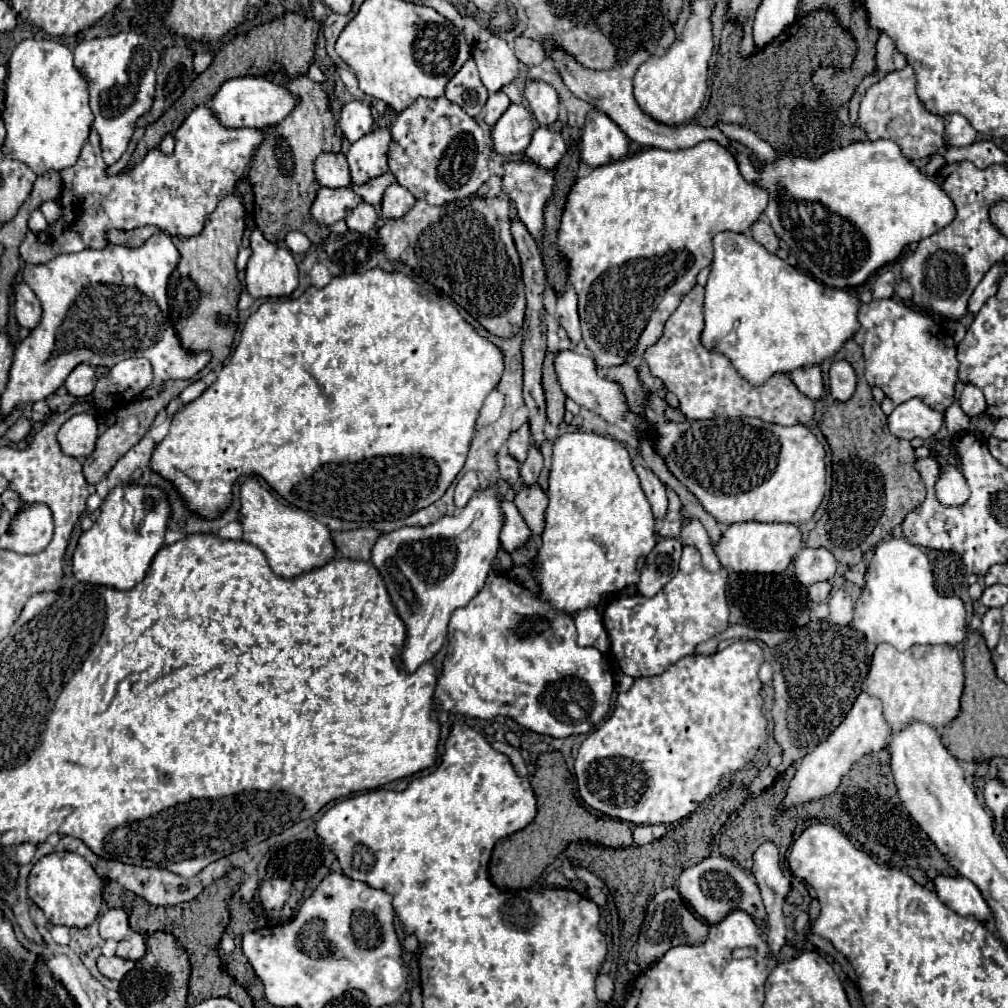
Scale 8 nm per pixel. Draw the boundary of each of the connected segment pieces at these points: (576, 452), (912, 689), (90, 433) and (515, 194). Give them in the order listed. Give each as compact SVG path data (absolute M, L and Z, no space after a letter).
M576 430L562 434L554 444L548 500L546 528L542 532L542 548L538 554L540 574L536 578L542 588L542 600L548 600L548 604L568 614L576 614L580 608L598 606L608 594L620 592L630 584L638 584L638 564L656 546L656 532L650 504L640 488L624 444L596 432Z
M878 644L864 684L866 692L872 692L872 696L882 700L884 718L894 732L912 720L926 722L932 728L942 728L954 720L960 710L960 696L964 690L962 660L952 646L916 646L908 652L898 652L892 644Z
M74 414L58 430L58 442L68 456L90 456L98 438L98 426L92 414Z
M520 160L520 162L506 162L504 164L504 176L502 176L502 192L508 194L512 200L520 222L528 228L528 232L540 240L542 230L544 230L544 208L548 200L554 194L554 174L546 168L540 168L532 160Z

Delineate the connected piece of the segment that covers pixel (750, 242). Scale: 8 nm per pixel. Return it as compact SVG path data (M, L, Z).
M718 232L714 236L714 262L706 284L706 326L702 332L702 344L708 350L722 352L750 384L760 386L776 372L786 374L796 368L820 364L822 360L832 358L842 344L854 336L856 328L860 328L858 306L860 300L856 300L850 292L830 288L816 282L812 276L798 272L778 256L768 254L766 248L752 236Z

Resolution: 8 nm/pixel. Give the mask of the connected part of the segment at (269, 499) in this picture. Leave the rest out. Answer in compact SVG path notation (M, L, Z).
M254 476L246 478L240 486L240 524L244 528L244 540L260 548L274 574L282 578L294 578L318 568L336 554L332 534L324 524L302 510L284 506L274 492Z

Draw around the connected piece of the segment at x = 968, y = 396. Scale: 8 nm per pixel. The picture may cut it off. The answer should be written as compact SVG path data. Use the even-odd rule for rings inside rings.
M966 384L964 390L962 390L962 394L960 394L960 408L962 408L970 418L982 414L982 412L986 410L984 394L982 394L976 386Z

